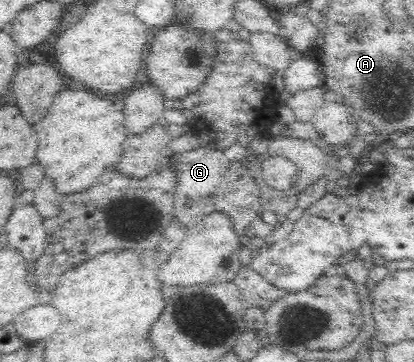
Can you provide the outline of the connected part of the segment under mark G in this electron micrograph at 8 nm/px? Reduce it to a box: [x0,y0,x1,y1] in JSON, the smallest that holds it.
[170,149,260,243]

